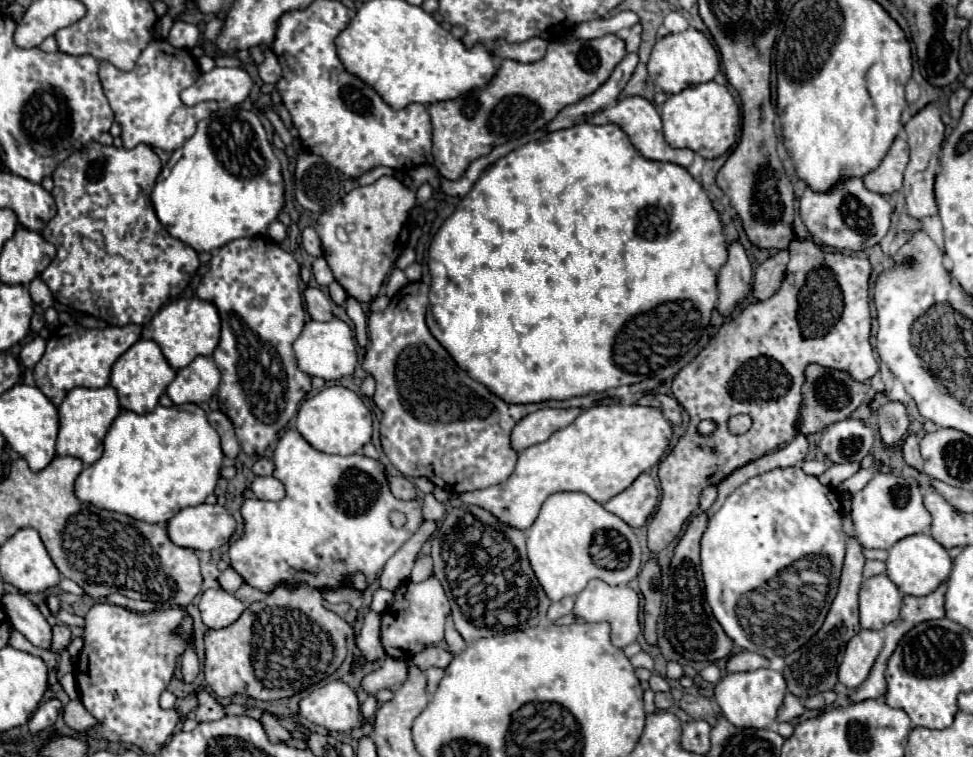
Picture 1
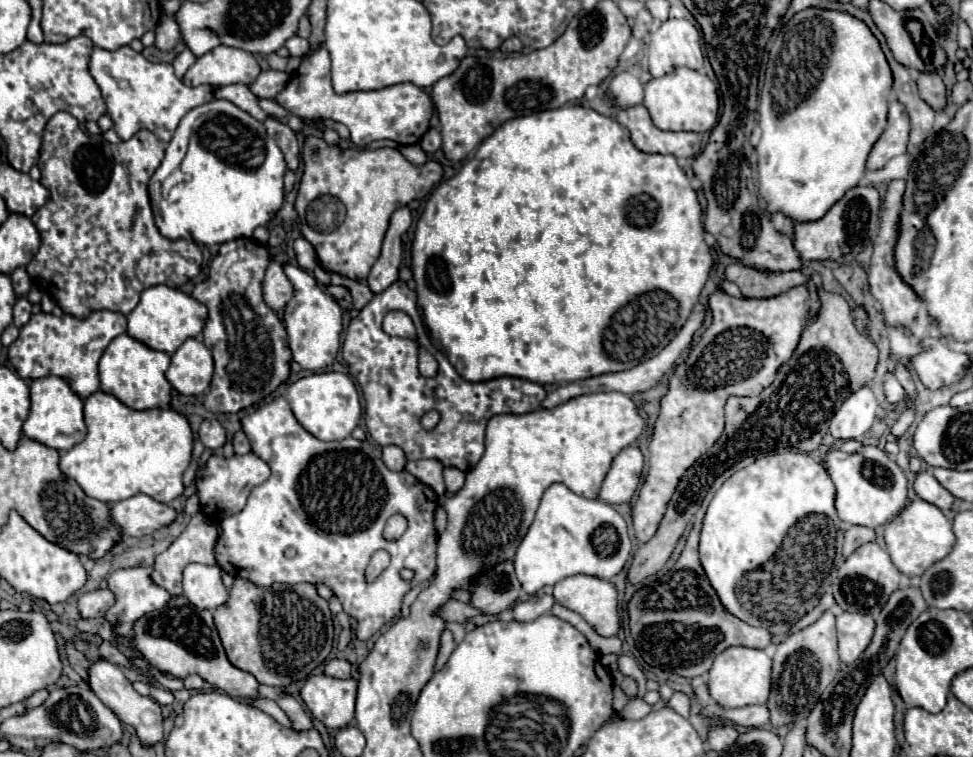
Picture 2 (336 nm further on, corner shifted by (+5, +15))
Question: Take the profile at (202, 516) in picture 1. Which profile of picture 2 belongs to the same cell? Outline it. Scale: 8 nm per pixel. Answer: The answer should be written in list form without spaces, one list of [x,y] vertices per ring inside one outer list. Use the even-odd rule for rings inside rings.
[[[138,494],[110,506],[110,514],[128,536],[146,536],[176,520],[176,510],[152,496]]]

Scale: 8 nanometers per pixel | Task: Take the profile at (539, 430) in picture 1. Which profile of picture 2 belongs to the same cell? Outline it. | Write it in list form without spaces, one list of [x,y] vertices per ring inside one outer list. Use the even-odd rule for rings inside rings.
[[[696,304],[694,310],[692,310],[692,314],[690,314],[690,318],[688,318],[688,322],[682,326],[682,330],[674,336],[674,340],[672,340],[672,342],[670,342],[658,356],[654,356],[654,358],[650,358],[650,360],[638,364],[636,368],[624,370],[624,372],[612,372],[612,374],[592,376],[592,378],[586,378],[586,380],[576,380],[576,382],[558,386],[554,392],[550,392],[550,394],[544,398],[542,408],[554,408],[554,406],[558,406],[558,404],[564,404],[564,402],[576,398],[576,396],[592,394],[592,392],[608,392],[608,390],[616,390],[616,392],[622,392],[622,394],[626,394],[626,396],[632,396],[632,394],[640,394],[640,392],[646,392],[646,390],[658,386],[658,384],[664,380],[664,376],[670,372],[670,368],[674,366],[674,362],[680,358],[680,354],[692,344],[692,338],[694,338],[694,334],[702,328],[704,320],[706,320],[706,306],[704,306],[704,304]]]

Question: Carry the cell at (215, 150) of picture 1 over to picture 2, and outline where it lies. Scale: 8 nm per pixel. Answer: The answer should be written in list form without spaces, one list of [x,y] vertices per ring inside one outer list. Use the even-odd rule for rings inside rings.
[[[212,100],[194,108],[188,116],[196,116],[196,128],[190,134],[186,158],[180,170],[190,176],[188,182],[176,184],[166,200],[158,202],[154,220],[166,238],[192,238],[198,244],[224,244],[234,238],[250,238],[258,226],[264,226],[284,202],[286,160],[276,140],[266,134],[262,122],[240,110],[228,100]]]

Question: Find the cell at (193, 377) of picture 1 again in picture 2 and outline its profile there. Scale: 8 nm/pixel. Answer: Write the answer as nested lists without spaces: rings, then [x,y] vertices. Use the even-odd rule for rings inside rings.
[[[188,338],[174,354],[166,372],[168,382],[180,394],[202,394],[214,374],[210,350],[196,338]]]

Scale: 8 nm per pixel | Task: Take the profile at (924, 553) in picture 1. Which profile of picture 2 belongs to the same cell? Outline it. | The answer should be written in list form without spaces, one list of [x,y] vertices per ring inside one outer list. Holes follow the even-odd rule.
[[[914,500],[890,524],[886,524],[884,540],[894,566],[902,574],[914,578],[922,576],[926,568],[948,556],[956,538],[952,532],[952,522],[942,514],[940,508],[934,508],[934,504],[926,504],[924,500]]]

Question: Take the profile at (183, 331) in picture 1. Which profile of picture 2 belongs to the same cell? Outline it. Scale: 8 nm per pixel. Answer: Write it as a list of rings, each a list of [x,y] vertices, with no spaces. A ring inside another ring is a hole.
[[[152,286],[142,292],[138,306],[128,316],[128,334],[136,340],[142,340],[146,346],[154,350],[162,350],[166,354],[176,352],[184,340],[200,336],[208,318],[208,308],[194,300],[192,296],[170,288],[170,286]]]

